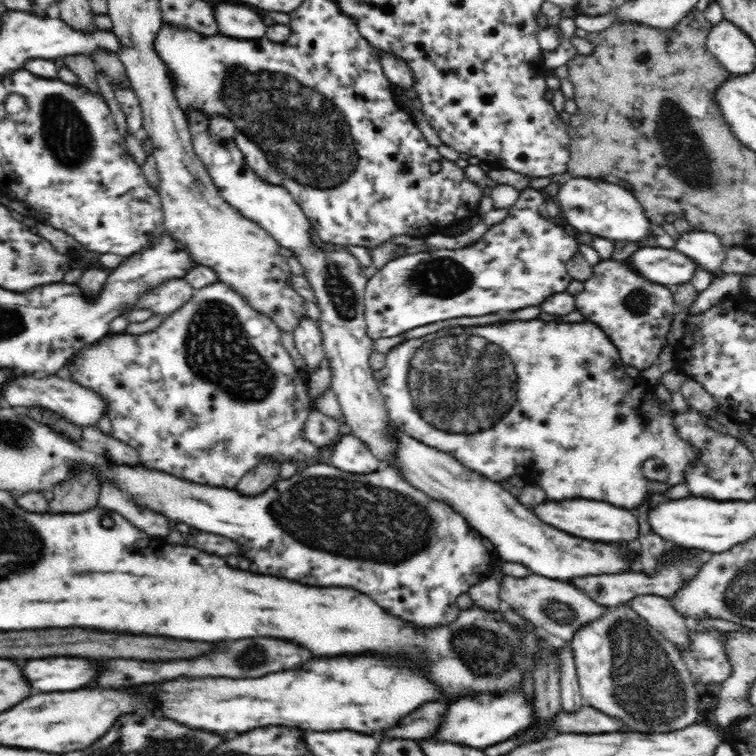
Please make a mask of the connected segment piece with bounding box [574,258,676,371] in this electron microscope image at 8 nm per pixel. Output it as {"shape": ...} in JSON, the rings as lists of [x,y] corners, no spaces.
{"shape":[[[611,258],[600,260],[594,266],[594,276],[586,282],[584,290],[574,295],[575,308],[578,308],[586,321],[592,321],[604,329],[610,341],[616,345],[617,352],[625,365],[635,366],[643,371],[656,362],[656,358],[667,346],[666,334],[671,329],[674,314],[676,314],[676,301],[670,287],[644,280],[642,276],[634,274],[626,262],[629,261],[616,261]]]}

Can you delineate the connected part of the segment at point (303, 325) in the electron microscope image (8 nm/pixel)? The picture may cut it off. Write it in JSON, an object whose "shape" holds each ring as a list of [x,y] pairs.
{"shape":[[[306,317],[300,320],[292,332],[296,350],[304,358],[307,370],[315,371],[320,366],[322,358],[326,357],[320,327],[311,318]]]}

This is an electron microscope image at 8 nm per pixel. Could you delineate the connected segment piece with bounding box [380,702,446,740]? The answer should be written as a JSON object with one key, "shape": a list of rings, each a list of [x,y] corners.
{"shape":[[[428,702],[422,704],[422,708],[416,708],[416,712],[412,712],[412,716],[404,716],[404,720],[400,720],[400,726],[390,728],[386,732],[382,732],[382,738],[410,738],[410,740],[418,740],[418,738],[428,738],[434,730],[439,727],[440,714],[446,712],[446,706],[442,702]]]}

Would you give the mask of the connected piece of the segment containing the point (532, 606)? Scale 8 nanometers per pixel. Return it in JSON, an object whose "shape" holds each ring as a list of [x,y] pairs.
{"shape":[[[532,574],[525,578],[513,578],[504,575],[500,583],[499,598],[503,607],[510,607],[527,622],[534,625],[537,630],[545,630],[570,641],[573,634],[586,624],[592,624],[604,616],[606,606],[598,604],[576,589],[574,585],[559,580],[548,579],[544,576]]]}

